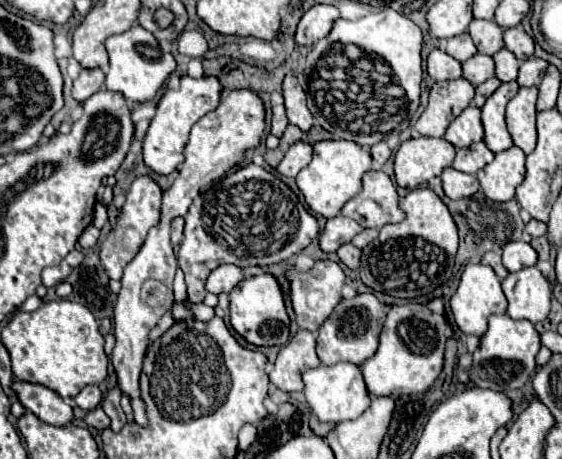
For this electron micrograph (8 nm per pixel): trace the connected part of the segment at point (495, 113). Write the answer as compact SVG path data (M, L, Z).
M506 82L502 84L482 106L482 124L484 124L484 142L486 146L496 154L502 150L508 150L514 146L508 128L506 128L506 104L510 98L518 92L518 82Z

